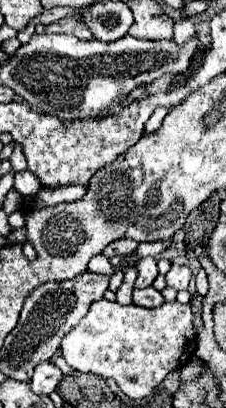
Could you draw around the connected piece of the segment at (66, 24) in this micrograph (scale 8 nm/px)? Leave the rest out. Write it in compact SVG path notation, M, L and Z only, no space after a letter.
M63 18L55 24L49 24L45 26L45 32L47 34L71 34L71 36L77 36L81 40L91 40L91 32L85 28L85 24L79 20L79 18Z

